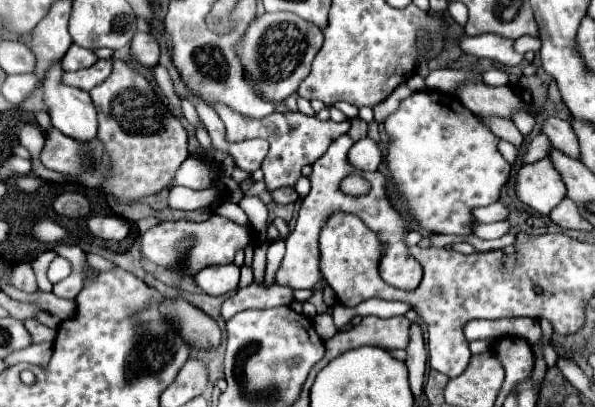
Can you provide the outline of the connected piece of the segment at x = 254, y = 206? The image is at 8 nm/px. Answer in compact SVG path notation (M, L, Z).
M244 196L240 201L239 206L247 214L251 226L260 234L257 235L258 238L255 238L256 243L263 243L266 236L262 234L265 234L268 224L267 207L257 196Z

